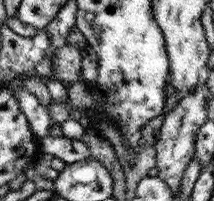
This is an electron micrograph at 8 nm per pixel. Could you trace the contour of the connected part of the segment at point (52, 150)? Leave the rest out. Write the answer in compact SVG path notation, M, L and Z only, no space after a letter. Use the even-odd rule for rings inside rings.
M47 135L39 138L39 147L43 153L61 158L67 165L91 159L88 144L83 139Z

